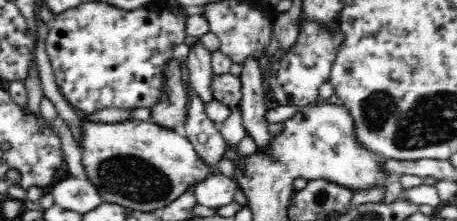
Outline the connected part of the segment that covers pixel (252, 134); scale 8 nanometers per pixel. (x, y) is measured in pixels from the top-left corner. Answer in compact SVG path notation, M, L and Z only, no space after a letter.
M248 59L241 64L240 80L242 81L243 95L240 105L242 110L242 124L245 132L256 145L256 154L268 154L273 141L269 124L266 121L266 111L269 109L264 102L264 88L259 63Z

